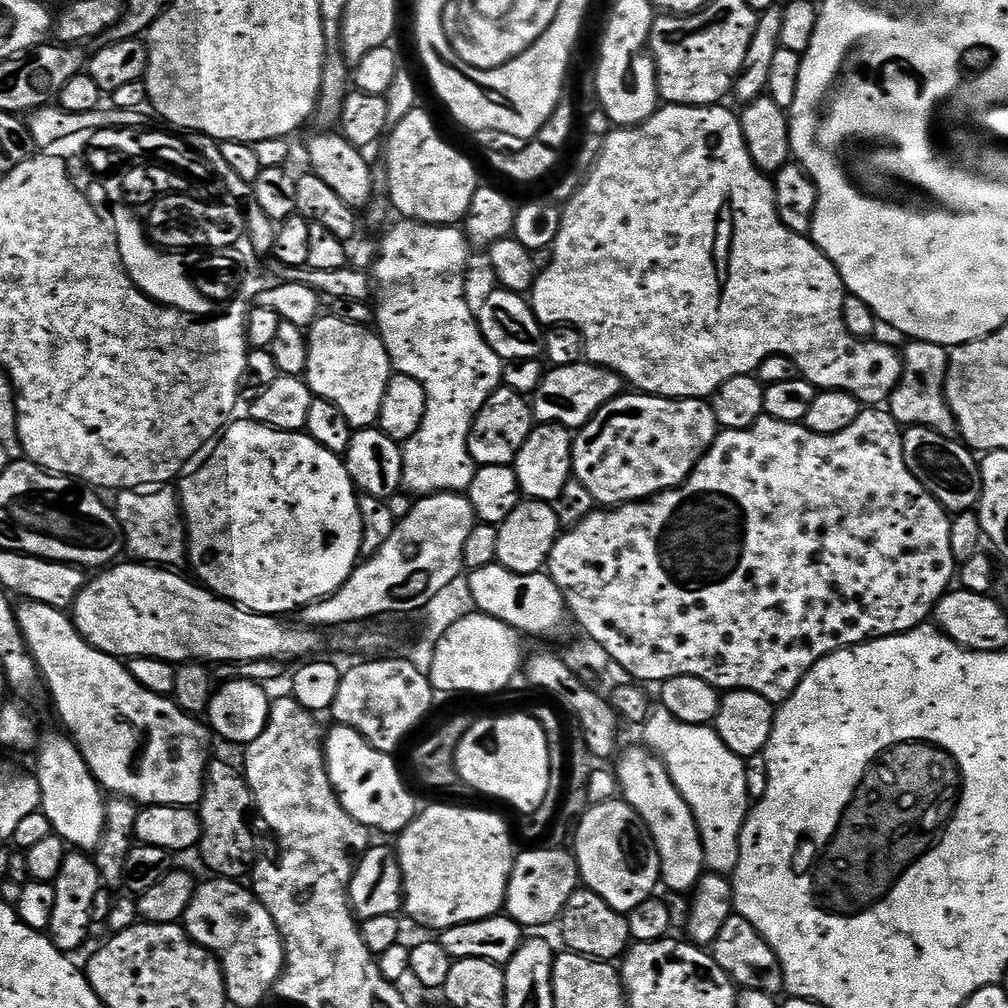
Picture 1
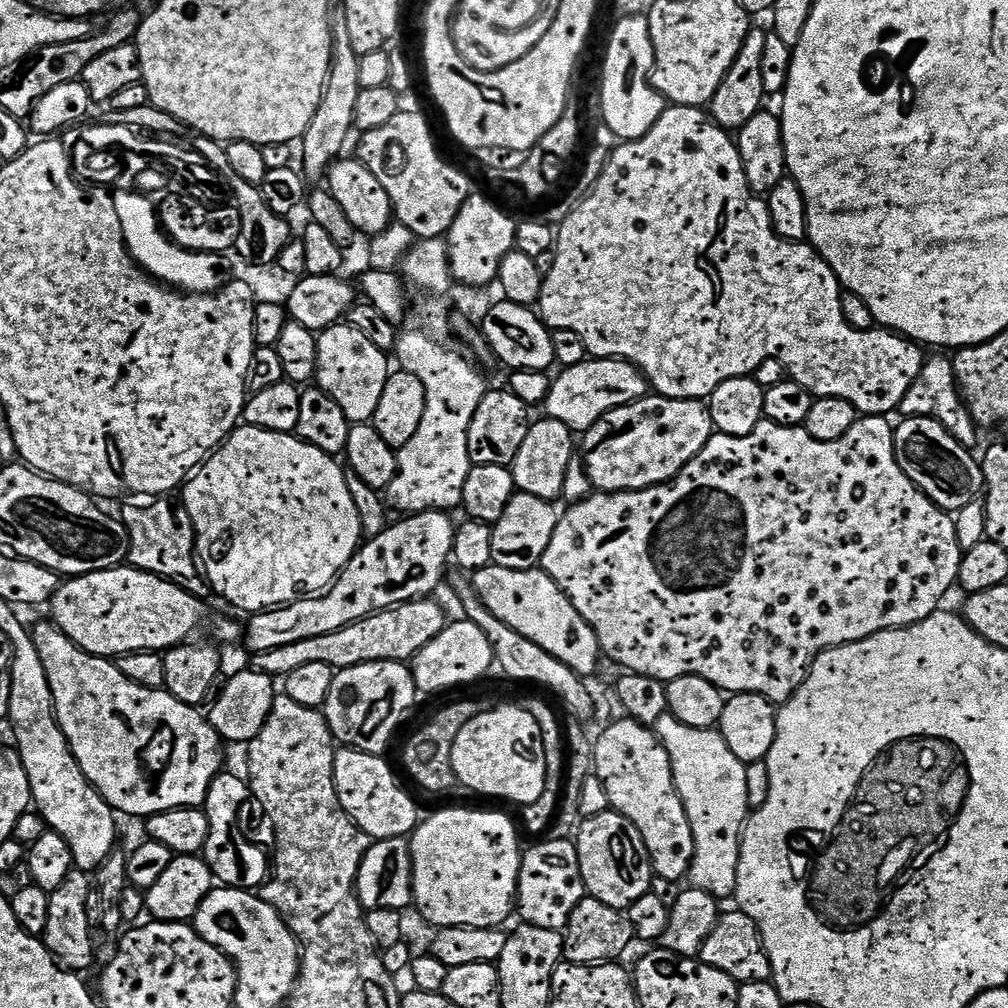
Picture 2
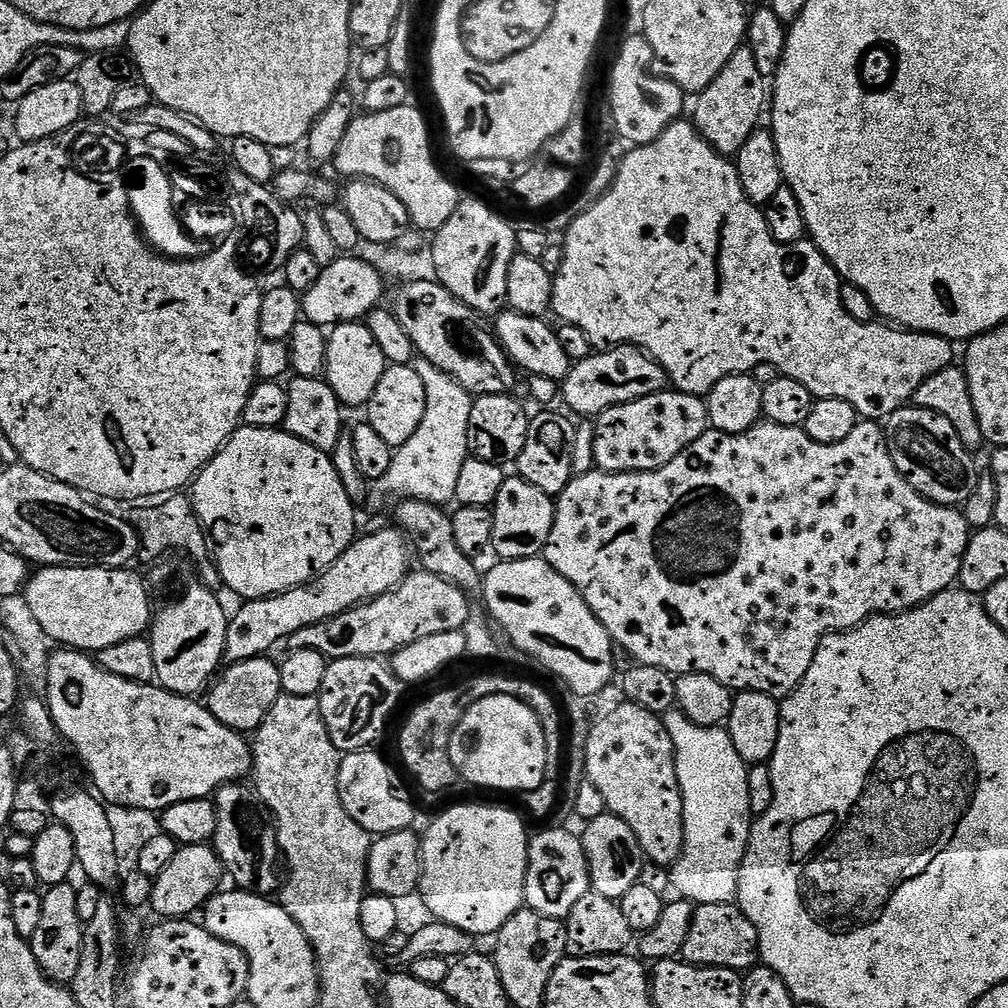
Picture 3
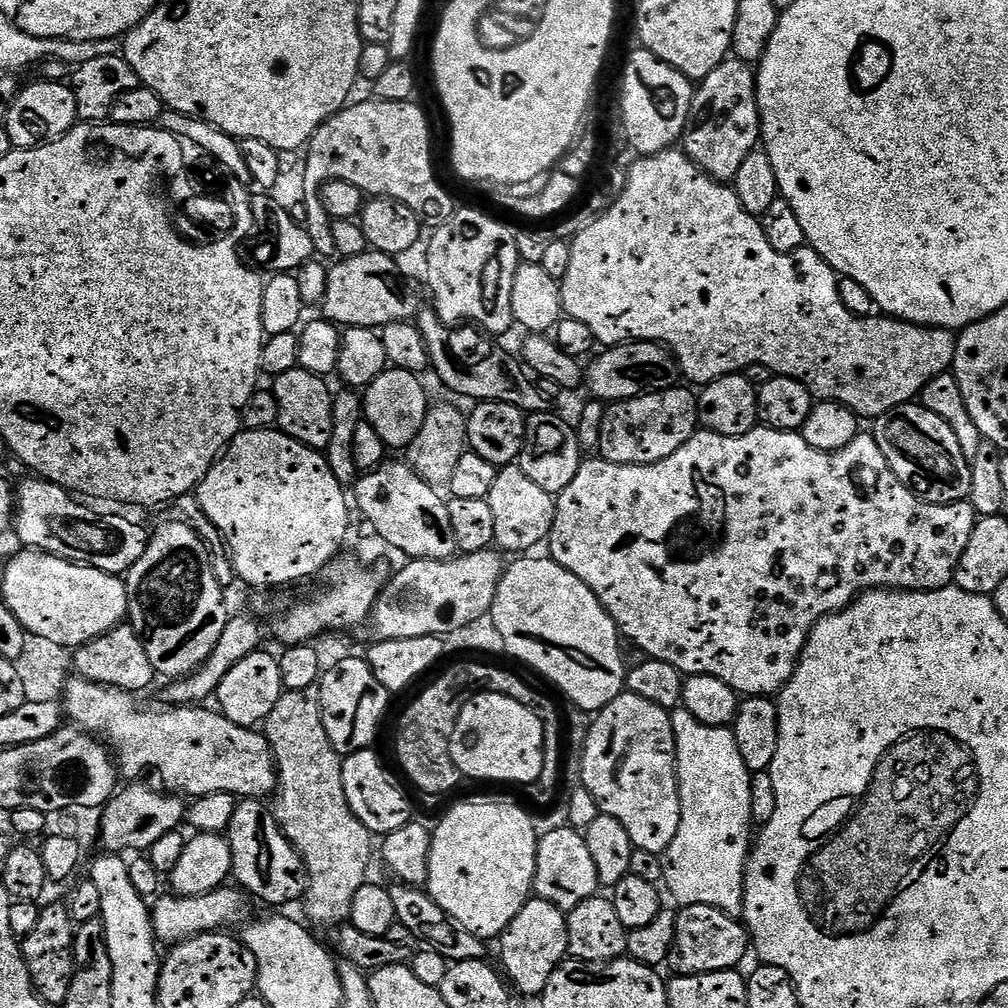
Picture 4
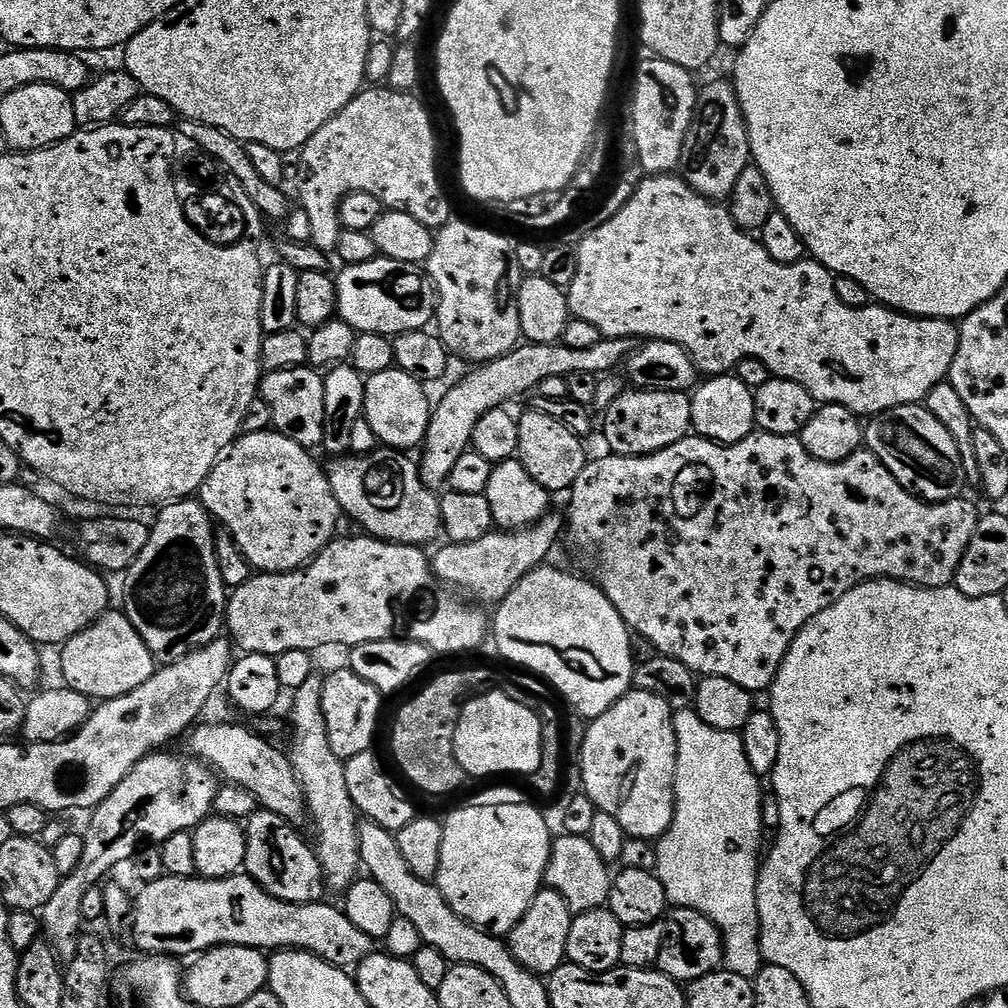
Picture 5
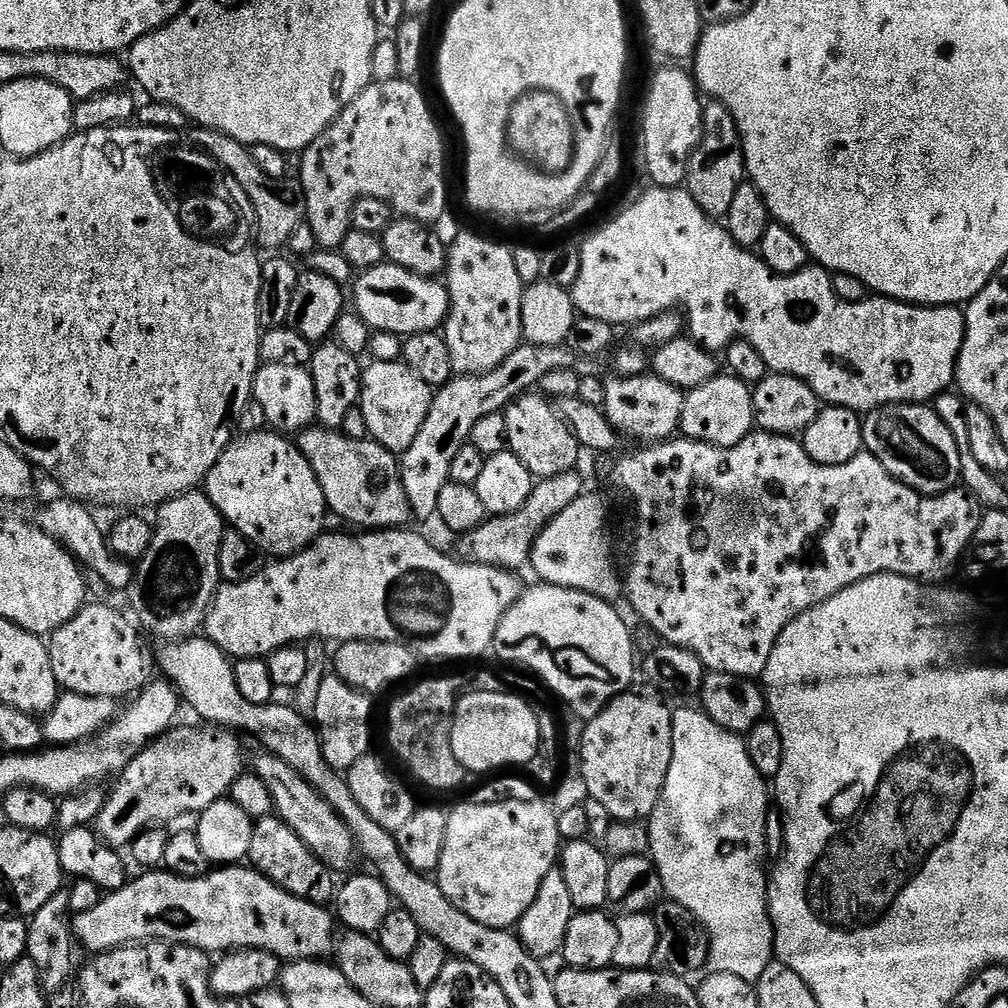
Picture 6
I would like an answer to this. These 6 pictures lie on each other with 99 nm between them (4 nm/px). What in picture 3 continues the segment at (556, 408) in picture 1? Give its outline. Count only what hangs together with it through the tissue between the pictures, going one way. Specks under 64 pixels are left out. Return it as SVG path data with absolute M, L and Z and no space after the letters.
M618 344L607 350L593 351L583 360L575 361L567 378L562 381L562 400L568 403L569 413L577 412L580 418L595 418L614 404L629 404L638 398L658 394L669 384L664 367L644 349L635 344Z

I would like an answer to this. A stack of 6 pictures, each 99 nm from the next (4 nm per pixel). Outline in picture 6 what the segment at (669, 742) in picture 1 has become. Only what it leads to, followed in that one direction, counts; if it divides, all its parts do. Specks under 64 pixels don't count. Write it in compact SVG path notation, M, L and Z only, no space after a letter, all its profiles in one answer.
M699 707L676 708L672 714L672 757L670 758L670 770L666 774L664 789L660 795L658 806L648 817L646 827L649 832L650 859L656 865L658 874L662 878L664 896L671 903L678 906L686 906L694 918L704 925L704 931L708 933L708 968L713 972L722 974L734 974L737 978L746 978L755 982L762 978L762 970L773 963L774 960L774 936L772 930L772 919L768 909L768 882L769 873L764 872L763 860L766 860L766 814L770 811L770 788L766 785L766 777L754 770L754 762L750 762L750 754L746 754L744 736L728 732L722 726L715 724L708 715Z

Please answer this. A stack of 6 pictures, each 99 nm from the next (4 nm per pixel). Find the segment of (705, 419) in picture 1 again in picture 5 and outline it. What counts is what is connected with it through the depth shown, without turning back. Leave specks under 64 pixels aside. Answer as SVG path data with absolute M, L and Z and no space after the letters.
M625 390L602 413L604 440L613 456L649 456L692 432L692 398L686 392L649 392Z

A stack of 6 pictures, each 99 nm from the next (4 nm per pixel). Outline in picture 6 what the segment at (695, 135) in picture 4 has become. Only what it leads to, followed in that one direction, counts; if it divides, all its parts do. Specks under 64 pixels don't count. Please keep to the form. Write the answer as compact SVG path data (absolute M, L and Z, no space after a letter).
M705 103L702 108L700 144L688 160L686 191L707 216L724 218L727 217L730 201L734 199L738 186L745 180L744 151L734 116L730 110L726 110L724 104Z

